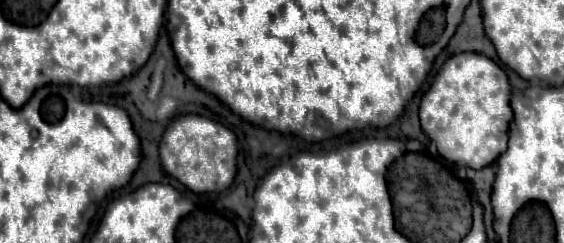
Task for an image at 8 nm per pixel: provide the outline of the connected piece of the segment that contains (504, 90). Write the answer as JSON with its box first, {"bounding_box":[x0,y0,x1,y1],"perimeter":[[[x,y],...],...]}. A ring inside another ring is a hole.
{"bounding_box":[420,53,512,169],"perimeter":[[[458,53],[444,63],[432,87],[424,95],[420,103],[420,125],[428,139],[436,143],[436,149],[442,159],[472,169],[482,169],[486,165],[492,165],[498,159],[498,155],[506,151],[508,123],[512,119],[512,109],[508,101],[510,101],[508,75],[492,59],[480,53]]]}

